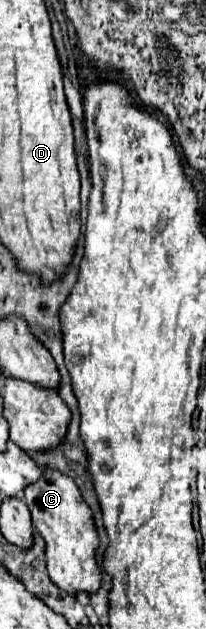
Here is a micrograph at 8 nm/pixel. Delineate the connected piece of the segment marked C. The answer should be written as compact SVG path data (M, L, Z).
M43 470L43 476L25 488L25 502L33 516L33 526L47 542L47 572L53 584L71 596L85 592L93 596L101 588L101 570L97 566L95 552L99 548L99 536L91 508L85 504L77 484L57 470Z

